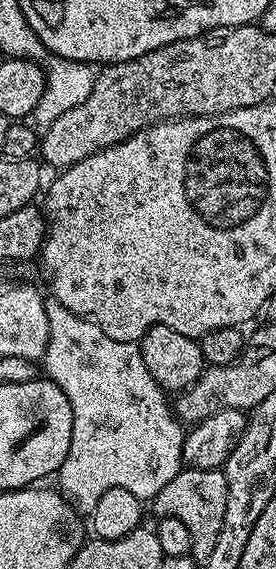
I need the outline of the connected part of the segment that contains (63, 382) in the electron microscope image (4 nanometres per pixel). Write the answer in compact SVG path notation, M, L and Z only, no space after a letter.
M54 301L47 303L47 317L49 341L41 363L46 378L52 379L61 393L65 393L73 409L69 453L57 472L58 490L83 513L90 513L99 498L114 487L129 489L133 497L144 501L154 500L155 495L161 493L161 489L165 489L165 485L169 485L179 471L184 470L185 427L173 414L172 404L171 407L167 404L168 396L163 388L149 373L149 369L145 369L139 344L117 341L101 333L96 323L90 323Z

